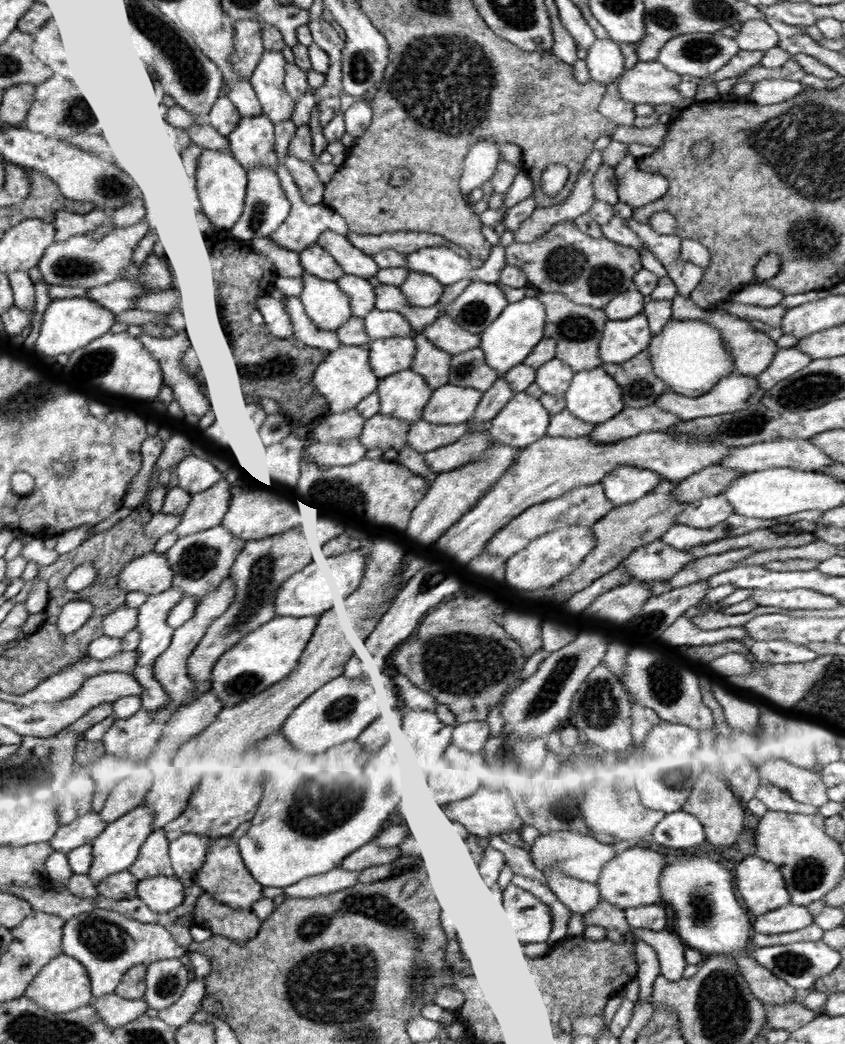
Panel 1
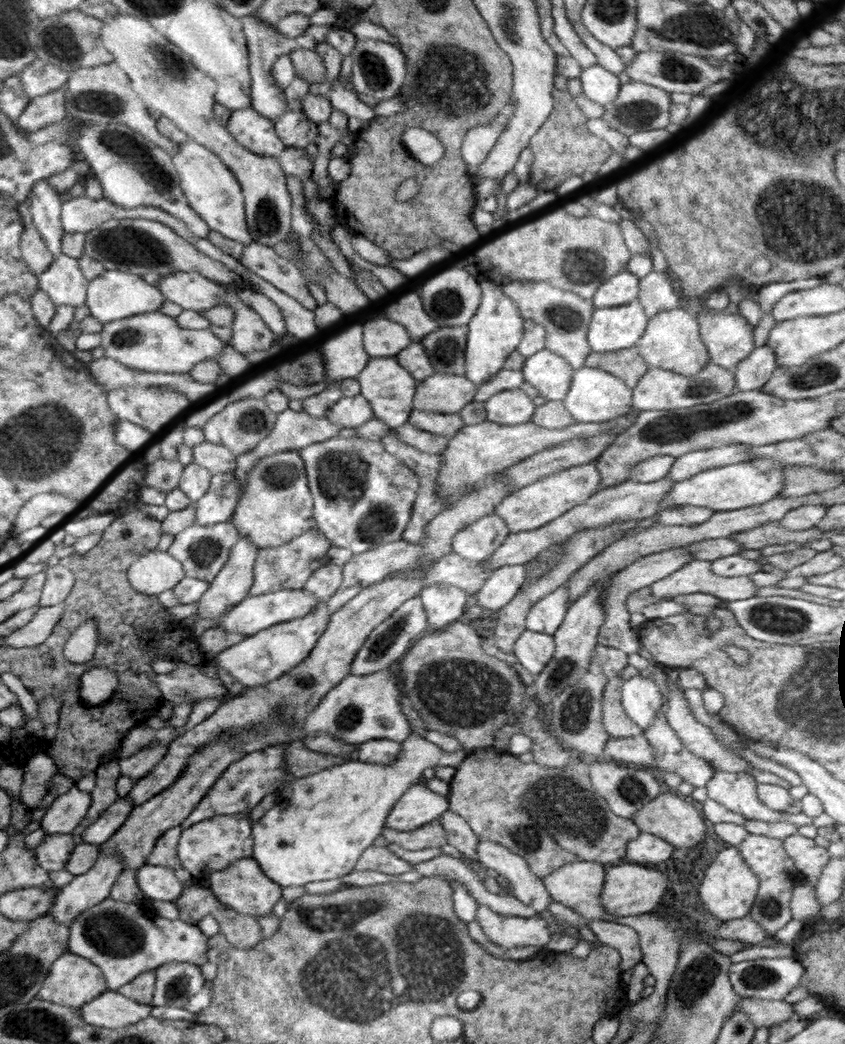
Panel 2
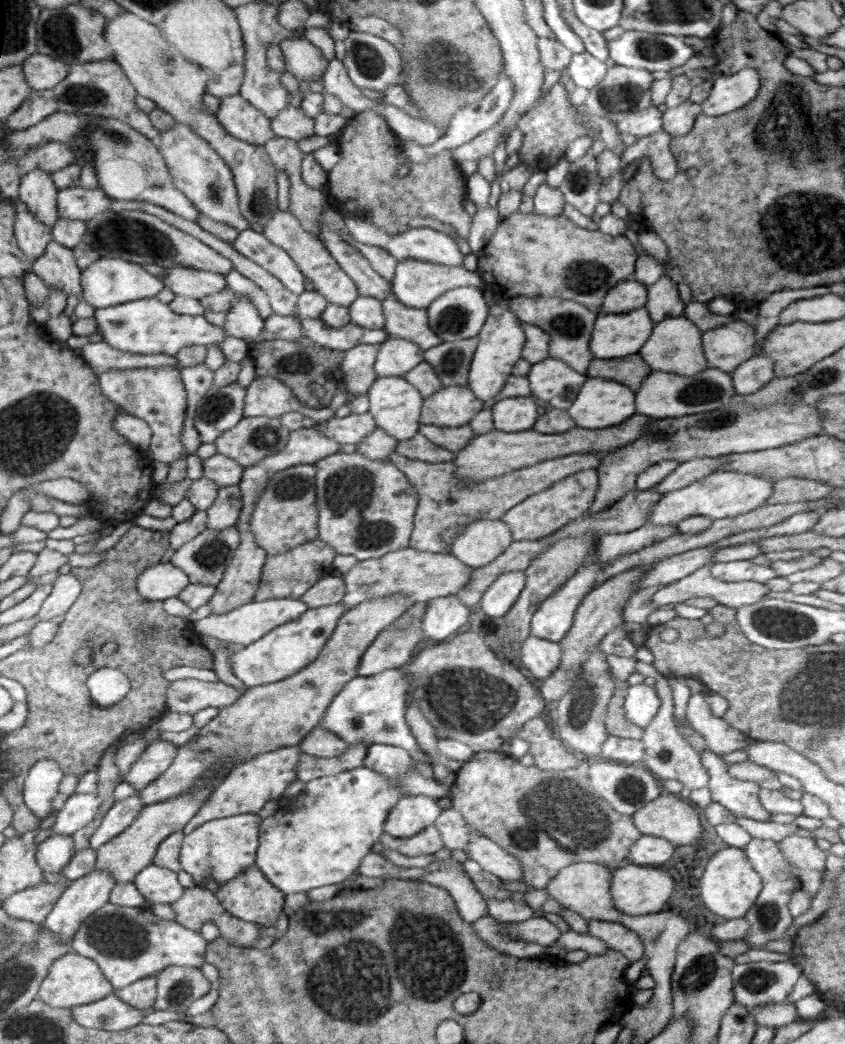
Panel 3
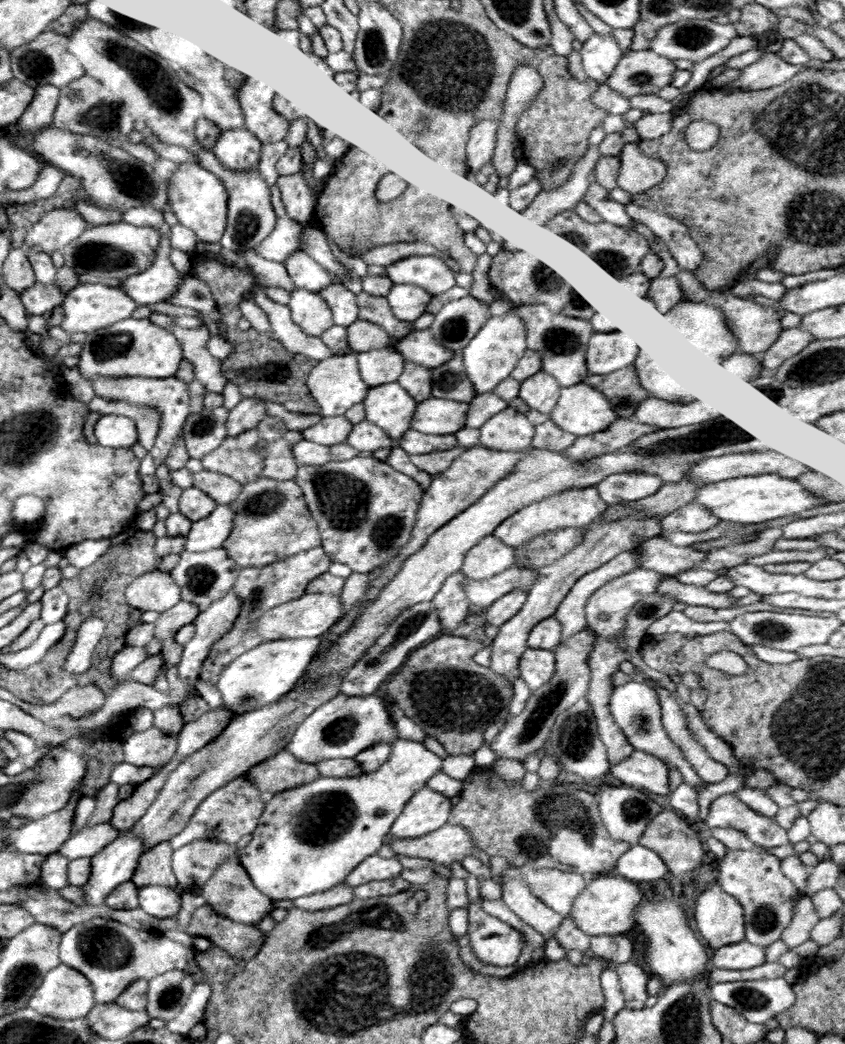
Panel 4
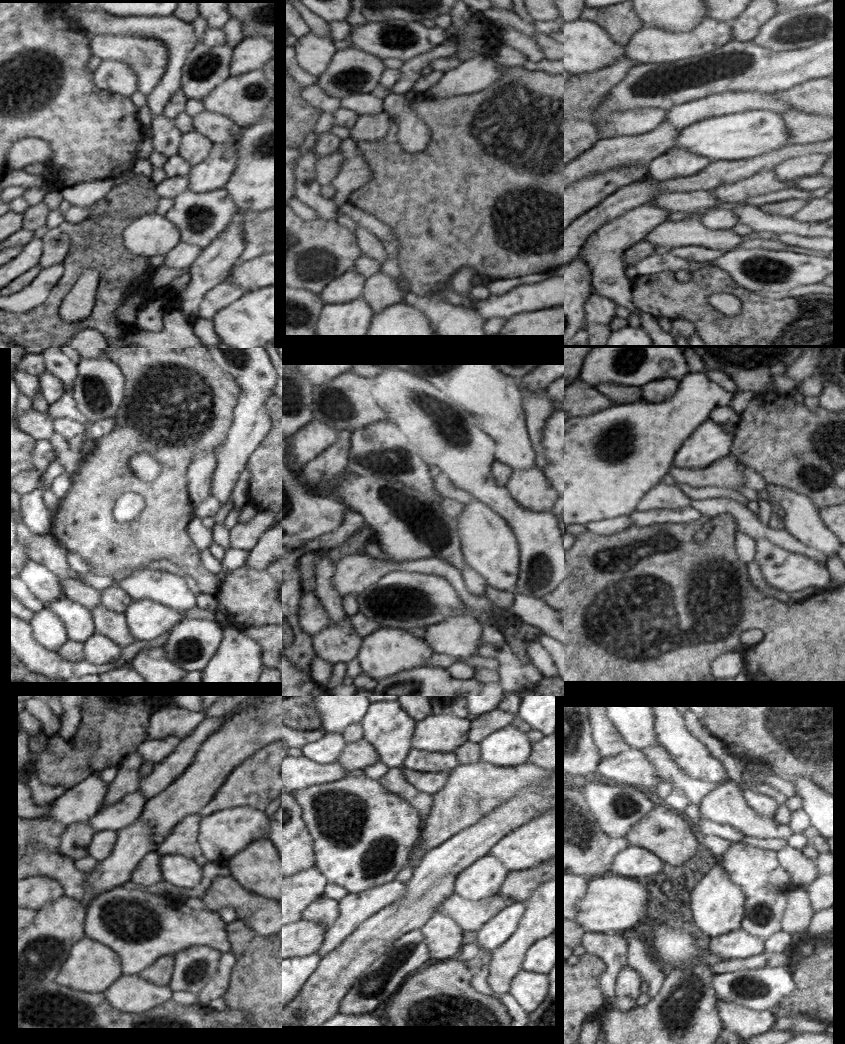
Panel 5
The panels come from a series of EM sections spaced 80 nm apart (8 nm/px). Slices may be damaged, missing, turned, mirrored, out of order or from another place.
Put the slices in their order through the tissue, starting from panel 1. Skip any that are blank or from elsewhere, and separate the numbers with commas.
1, 4, 5, 2, 3

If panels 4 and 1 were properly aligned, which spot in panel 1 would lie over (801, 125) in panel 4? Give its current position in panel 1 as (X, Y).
(800, 141)

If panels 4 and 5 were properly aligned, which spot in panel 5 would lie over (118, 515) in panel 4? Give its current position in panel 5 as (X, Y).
(116, 158)

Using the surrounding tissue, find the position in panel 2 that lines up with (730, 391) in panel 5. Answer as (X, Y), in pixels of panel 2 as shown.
(446, 750)

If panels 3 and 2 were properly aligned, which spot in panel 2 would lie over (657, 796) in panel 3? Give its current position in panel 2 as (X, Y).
(655, 793)

